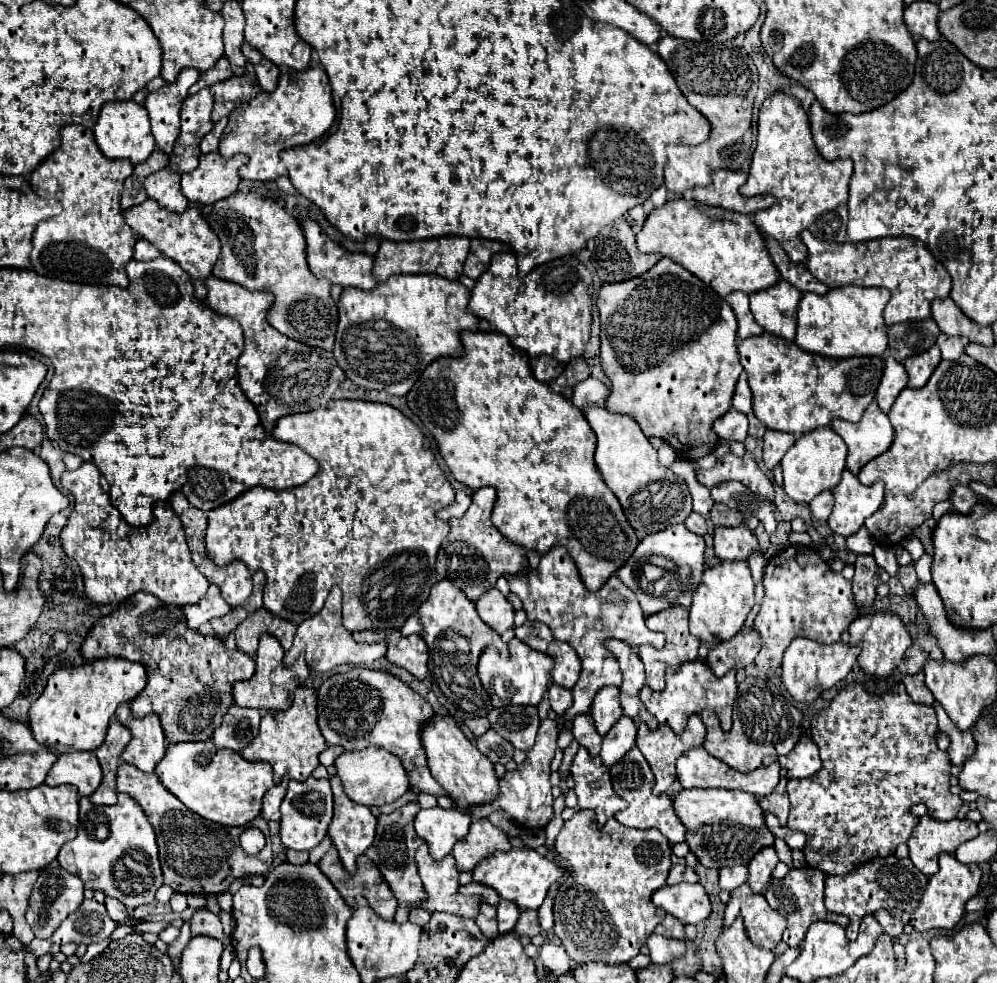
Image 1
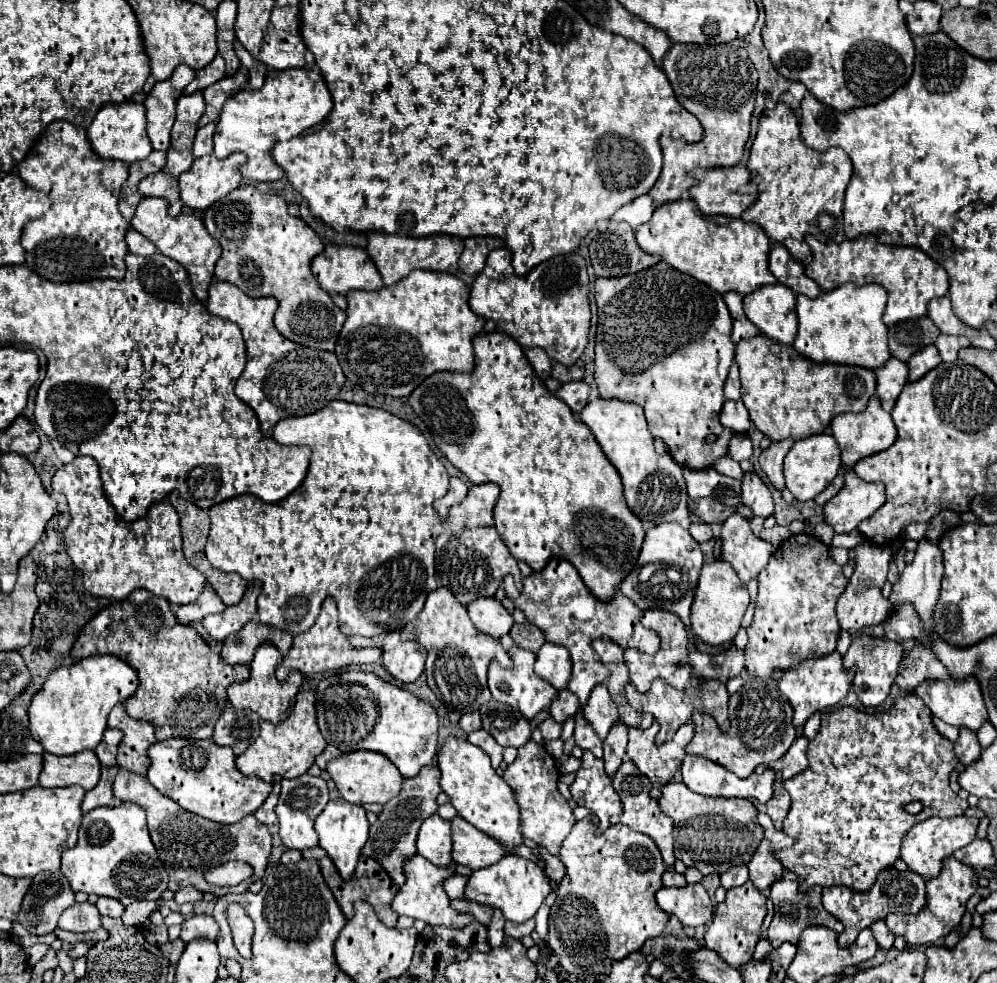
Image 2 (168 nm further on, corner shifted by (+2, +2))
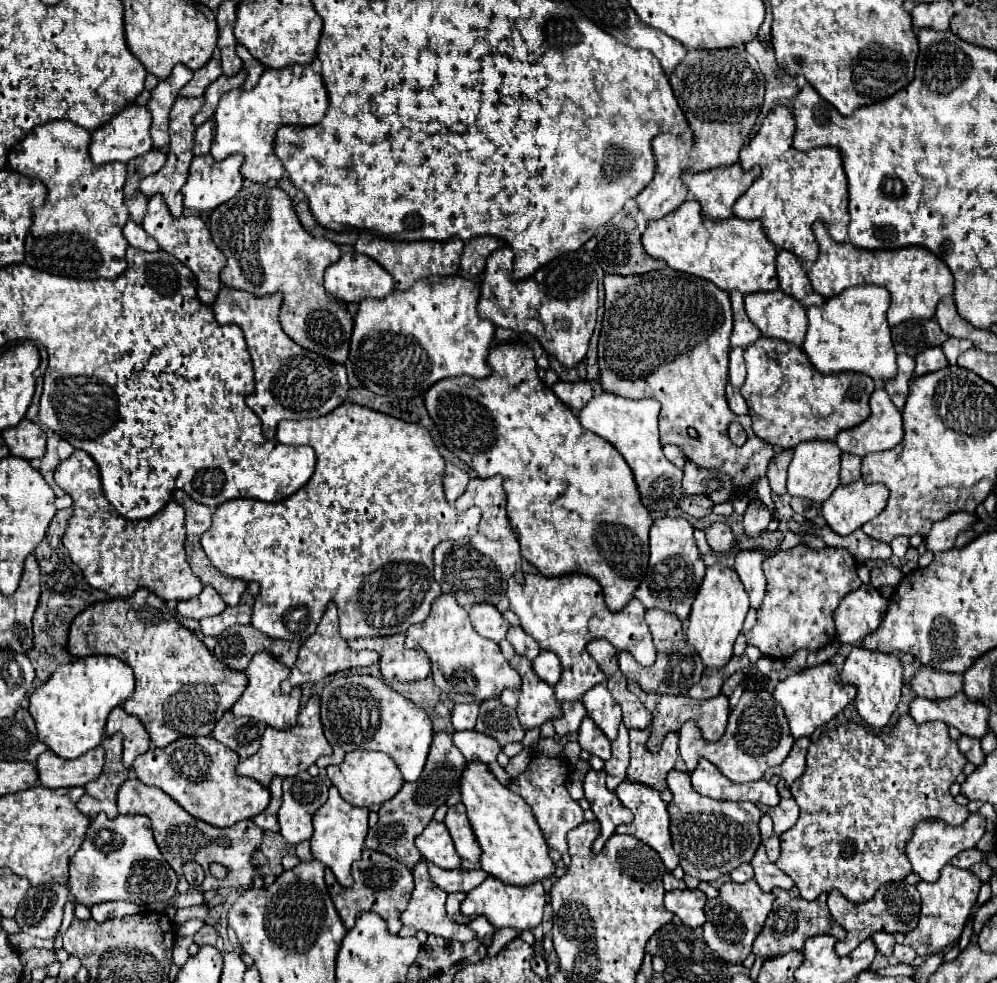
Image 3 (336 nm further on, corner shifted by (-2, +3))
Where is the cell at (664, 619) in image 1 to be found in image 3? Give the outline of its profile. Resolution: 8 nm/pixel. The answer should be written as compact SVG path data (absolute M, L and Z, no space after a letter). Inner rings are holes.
M646 610L646 624L652 630L652 638L658 650L658 658L652 666L642 668L636 658L632 658L630 652L620 652L620 670L628 680L634 680L642 686L644 692L662 692L662 694L680 694L686 696L688 690L700 680L704 664L700 662L700 656L696 654L696 650L692 650L692 646L688 646L686 638L684 638L684 630L682 630L682 622L676 618L676 614L668 614L664 610Z

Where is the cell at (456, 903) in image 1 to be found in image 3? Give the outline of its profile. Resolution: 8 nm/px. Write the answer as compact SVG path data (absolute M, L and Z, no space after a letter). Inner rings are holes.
M418 862L412 868L412 876L414 876L414 892L412 892L410 902L408 902L408 908L400 916L402 924L414 926L416 930L424 930L426 934L436 934L436 936L452 938L452 940L460 940L460 942L468 942L468 940L476 938L474 930L468 924L458 924L458 922L452 922L452 918L448 918L446 906L444 906L448 894L438 884L432 882L432 878L428 874L428 864L426 862Z

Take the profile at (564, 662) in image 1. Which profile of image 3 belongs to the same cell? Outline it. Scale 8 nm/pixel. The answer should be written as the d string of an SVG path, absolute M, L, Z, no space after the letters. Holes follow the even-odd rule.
M542 650L538 658L532 660L532 668L550 686L556 686L556 682L560 682L560 662L550 650Z

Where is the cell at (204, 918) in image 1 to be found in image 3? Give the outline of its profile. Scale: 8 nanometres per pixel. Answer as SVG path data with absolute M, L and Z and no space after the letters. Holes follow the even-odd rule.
M204 924L204 926L194 934L194 942L196 942L198 946L202 946L202 944L214 946L214 944L216 944L216 930L214 930L214 926Z

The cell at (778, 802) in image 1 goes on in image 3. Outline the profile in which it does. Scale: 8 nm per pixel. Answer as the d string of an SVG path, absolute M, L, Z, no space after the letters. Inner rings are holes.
M780 780L778 792L780 792L780 804L778 804L778 806L774 806L774 808L760 806L760 808L762 808L766 814L772 816L772 820L774 820L774 832L782 834L782 832L786 832L788 828L794 826L794 822L796 822L796 818L798 818L798 804L796 804L796 800L792 798L790 790L786 788L784 780Z

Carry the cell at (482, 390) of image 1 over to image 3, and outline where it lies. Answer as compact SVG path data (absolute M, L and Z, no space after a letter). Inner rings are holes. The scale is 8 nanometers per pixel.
M516 340L516 342L496 344L490 350L488 366L492 368L492 374L488 378L484 378L484 380L476 380L476 378L468 378L468 376L444 378L444 380L440 380L436 386L432 386L424 394L426 410L428 410L430 418L434 420L434 424L438 426L440 436L442 436L442 442L446 444L446 448L450 452L454 452L454 456L458 456L462 462L466 462L478 474L478 478L492 478L496 474L500 474L504 478L504 492L508 496L506 508L508 508L510 526L518 534L522 556L530 564L534 564L540 570L540 574L544 574L544 576L562 576L562 574L570 574L570 572L588 574L588 576L592 576L592 578L596 578L600 582L602 592L604 592L606 606L612 612L622 610L634 598L634 590L638 588L638 584L642 582L642 578L646 574L646 568L648 568L648 530L650 530L650 524L652 524L650 512L640 502L640 496L638 496L636 482L634 482L634 476L632 476L630 466L624 462L624 458L618 454L618 450L614 450L610 446L610 442L606 442L598 434L590 434L588 430L584 430L580 426L580 422L578 422L578 416L572 410L568 410L568 406L564 406L564 402L560 402L556 398L556 394L552 394L552 390L546 392L544 382L538 378L532 350L524 342L518 342Z

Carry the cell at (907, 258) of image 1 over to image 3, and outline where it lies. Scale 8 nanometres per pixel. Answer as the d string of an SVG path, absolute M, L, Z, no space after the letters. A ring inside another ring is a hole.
M820 222L812 226L812 232L820 244L820 256L808 268L808 278L812 282L812 288L820 296L832 298L850 286L860 286L860 284L884 286L892 296L887 311L887 321L890 326L896 326L912 318L934 318L934 310L940 298L950 296L954 292L954 276L948 270L948 266L922 246L906 246L898 250L864 250L854 246L852 242L842 242L842 244L834 242Z

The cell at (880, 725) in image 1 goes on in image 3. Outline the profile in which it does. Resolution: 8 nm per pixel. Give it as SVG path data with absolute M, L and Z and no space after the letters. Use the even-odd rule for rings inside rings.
M904 714L888 732L874 734L846 720L836 728L824 730L822 736L810 744L806 762L806 772L790 786L800 806L800 818L790 830L780 834L782 854L774 862L796 882L804 900L816 900L822 892L830 890L840 890L850 902L870 900L884 882L902 880L910 874L912 868L908 858L904 858L904 846L918 822L942 818L956 826L970 816L970 810L960 806L950 794L950 786L968 760L960 754L944 722L916 724L910 714Z

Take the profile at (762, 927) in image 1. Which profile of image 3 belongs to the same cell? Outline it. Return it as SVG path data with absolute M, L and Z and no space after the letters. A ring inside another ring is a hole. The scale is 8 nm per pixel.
M756 880L736 884L736 882L726 882L720 888L718 898L710 898L706 904L706 924L704 924L704 942L720 956L724 962L730 964L742 964L746 956L752 952L752 942L756 934L760 934L770 910L772 910L774 894L764 892Z

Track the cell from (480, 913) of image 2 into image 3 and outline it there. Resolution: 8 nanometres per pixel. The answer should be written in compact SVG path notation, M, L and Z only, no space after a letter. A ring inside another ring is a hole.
M462 892L448 894L446 910L448 910L448 916L450 916L454 922L460 922L460 924L470 924L474 918L462 918L462 914L460 914L460 904L462 904L462 900L464 900L464 894L462 894Z

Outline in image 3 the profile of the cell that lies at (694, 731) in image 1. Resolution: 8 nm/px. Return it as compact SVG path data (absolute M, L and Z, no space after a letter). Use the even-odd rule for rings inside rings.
M650 726L644 730L630 730L630 766L628 766L628 778L634 782L642 782L650 788L656 788L658 792L666 792L666 776L670 770L674 770L678 754L678 732L672 732L664 738L664 744L658 754L652 754L646 748L646 742L650 738Z

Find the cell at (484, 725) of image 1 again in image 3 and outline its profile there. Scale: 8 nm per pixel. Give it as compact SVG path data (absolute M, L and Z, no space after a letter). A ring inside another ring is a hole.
M456 704L452 710L452 724L456 730L472 730L476 726L478 706L476 704Z

